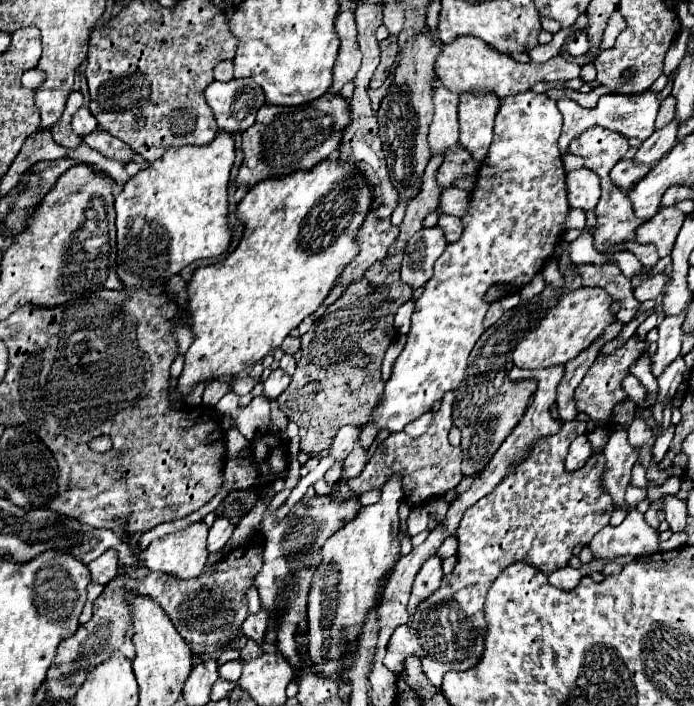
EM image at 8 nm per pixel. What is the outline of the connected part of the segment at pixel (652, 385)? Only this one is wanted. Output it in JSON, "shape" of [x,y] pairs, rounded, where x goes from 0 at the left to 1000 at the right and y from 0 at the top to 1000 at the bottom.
{"shape":[[[934,500],[925,503],[921,511],[908,520],[908,528],[931,548],[934,554],[931,567],[939,578],[945,572],[950,551],[947,537],[938,527],[938,508]]]}

